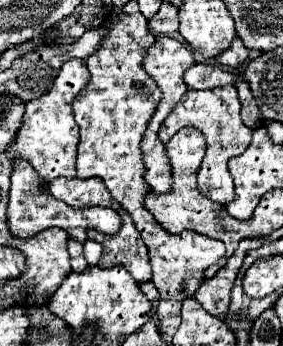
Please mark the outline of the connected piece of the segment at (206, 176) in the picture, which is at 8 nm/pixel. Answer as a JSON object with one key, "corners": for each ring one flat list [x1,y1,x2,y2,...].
{"corners":[[221,86,213,90,189,90,171,110,171,114,165,118,165,122,159,128,159,140,169,142,181,128,185,126,195,126,197,130,203,132,207,138,207,154,199,170,199,190,203,196,211,198,213,202,219,204,229,204,235,198,235,186,231,172,227,168,227,162,231,156,237,156,247,150,251,144,251,128,247,128,241,122,239,116,239,98,235,86]]}

